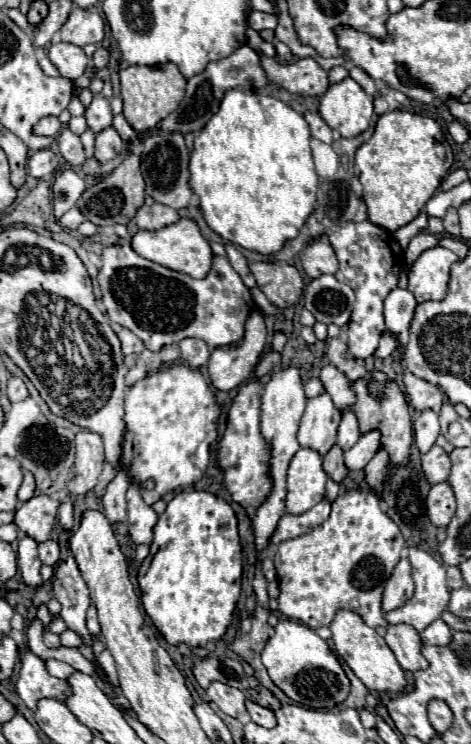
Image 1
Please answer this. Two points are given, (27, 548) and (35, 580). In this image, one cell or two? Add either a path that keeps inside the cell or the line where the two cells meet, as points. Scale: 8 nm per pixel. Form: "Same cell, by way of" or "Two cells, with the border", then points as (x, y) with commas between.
Same cell, by way of (29, 574)

